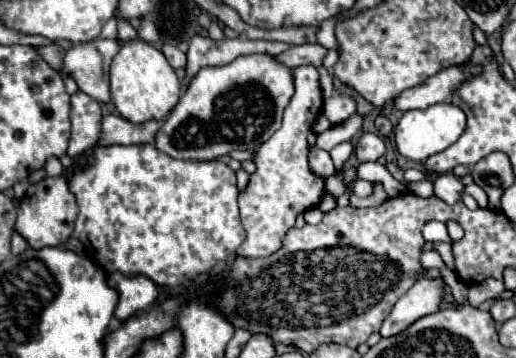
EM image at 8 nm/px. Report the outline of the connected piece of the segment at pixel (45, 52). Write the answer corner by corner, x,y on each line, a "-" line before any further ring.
47,44
47,46
33,46
35,52
55,70
55,72
61,72
63,68
63,54
65,50
59,46
59,44

